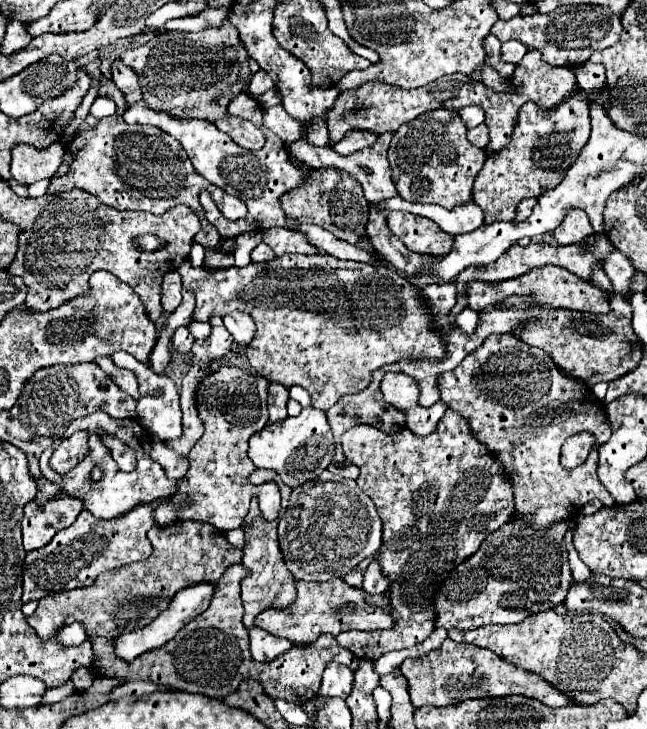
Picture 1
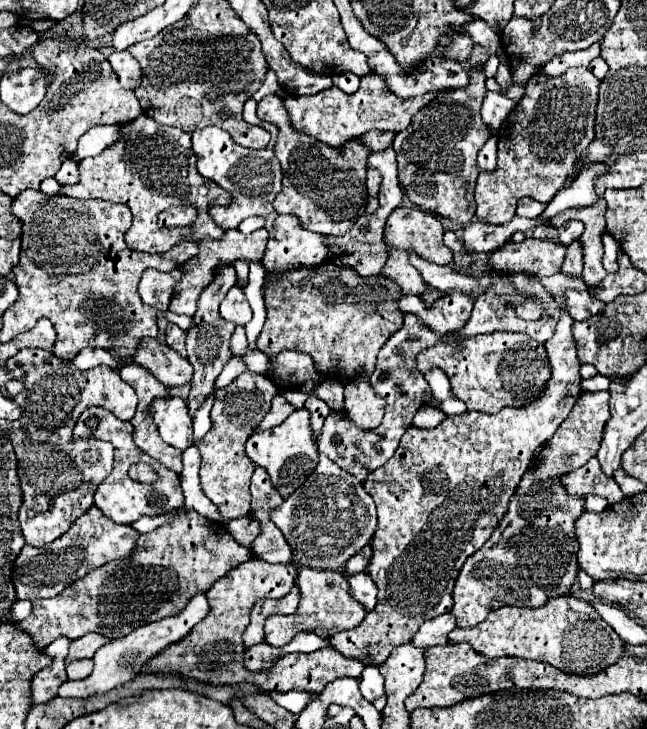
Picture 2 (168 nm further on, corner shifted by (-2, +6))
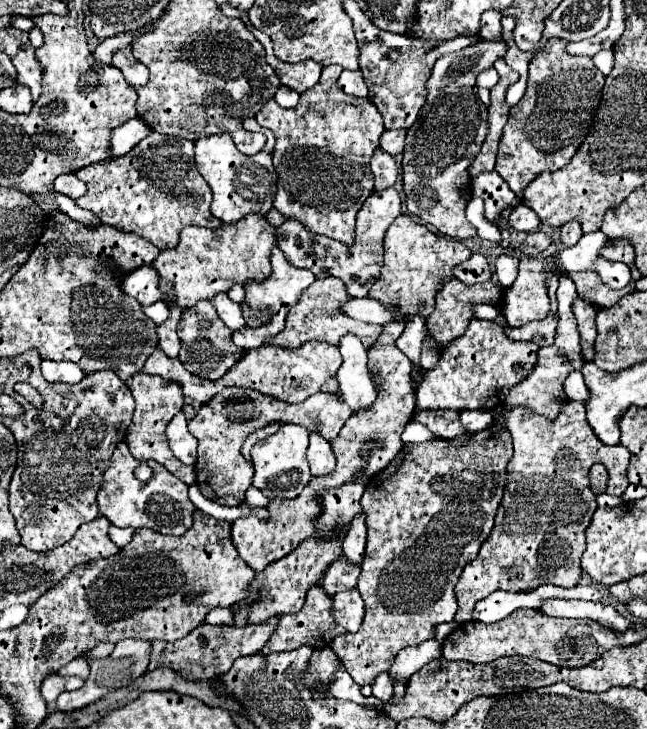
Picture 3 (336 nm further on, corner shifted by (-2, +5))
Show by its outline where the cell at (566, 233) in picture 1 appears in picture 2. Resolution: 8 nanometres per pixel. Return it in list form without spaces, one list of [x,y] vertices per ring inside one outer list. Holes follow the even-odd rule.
[[[569,220],[559,228],[559,240],[563,246],[569,246],[573,240],[577,240],[583,234],[585,226],[579,220]]]

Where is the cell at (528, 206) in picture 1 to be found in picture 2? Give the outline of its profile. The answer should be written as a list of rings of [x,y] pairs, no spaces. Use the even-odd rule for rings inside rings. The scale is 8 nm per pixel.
[[[523,198],[517,204],[517,216],[523,216],[523,218],[539,218],[541,210],[545,210],[545,206],[533,198]]]

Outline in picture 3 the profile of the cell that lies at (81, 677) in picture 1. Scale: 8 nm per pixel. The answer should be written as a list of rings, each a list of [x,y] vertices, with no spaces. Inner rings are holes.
[[[77,657],[77,659],[73,659],[71,663],[63,665],[63,667],[59,669],[59,673],[61,673],[61,675],[77,675],[77,677],[81,677],[81,679],[87,679],[87,677],[89,677],[89,665],[85,665],[85,659]]]

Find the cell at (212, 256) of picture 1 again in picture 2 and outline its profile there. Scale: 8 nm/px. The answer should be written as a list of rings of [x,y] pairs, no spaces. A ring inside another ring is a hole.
[[[221,266],[217,270],[217,276],[215,280],[203,290],[199,302],[197,302],[197,312],[193,316],[193,324],[191,328],[187,330],[187,360],[191,362],[191,366],[195,368],[195,374],[193,374],[193,380],[191,380],[191,394],[187,398],[189,402],[189,414],[193,414],[201,402],[207,398],[207,394],[213,390],[215,386],[215,380],[217,376],[221,374],[223,366],[229,362],[229,358],[233,356],[231,354],[231,344],[229,344],[229,338],[235,330],[233,322],[225,322],[221,316],[219,316],[219,302],[221,298],[225,298],[225,290],[229,290],[231,286],[235,286],[237,282],[237,276],[235,276],[235,270],[233,266]]]

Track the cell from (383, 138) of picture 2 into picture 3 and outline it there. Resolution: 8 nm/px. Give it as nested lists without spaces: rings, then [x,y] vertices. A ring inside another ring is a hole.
[[[387,129],[381,135],[381,151],[389,155],[401,155],[403,153],[403,141],[405,141],[405,129]]]

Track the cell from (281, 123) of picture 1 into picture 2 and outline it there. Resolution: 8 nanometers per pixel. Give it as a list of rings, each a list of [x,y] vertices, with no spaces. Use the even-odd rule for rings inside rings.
[[[367,74],[361,78],[361,88],[355,94],[343,94],[337,86],[331,86],[315,96],[289,96],[285,98],[285,108],[289,112],[291,124],[295,130],[301,130],[329,146],[341,146],[353,136],[361,136],[369,130],[391,130],[401,132],[409,126],[411,118],[417,110],[421,110],[425,104],[433,100],[433,96],[441,96],[445,92],[435,94],[423,94],[417,98],[401,100],[393,92],[385,88],[383,78],[377,78],[377,74]]]

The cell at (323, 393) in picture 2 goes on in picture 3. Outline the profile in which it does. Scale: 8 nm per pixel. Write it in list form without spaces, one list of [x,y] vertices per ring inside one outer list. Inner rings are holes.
[[[227,387],[225,391],[215,395],[209,403],[205,403],[199,409],[199,413],[189,421],[189,431],[199,441],[195,463],[197,485],[209,501],[227,507],[237,507],[245,501],[245,491],[253,481],[255,471],[253,463],[241,455],[241,445],[249,433],[271,421],[297,423],[307,429],[313,427],[315,421],[319,421],[321,435],[325,435],[327,441],[333,441],[339,435],[345,419],[349,419],[349,415],[351,407],[343,403],[337,395],[315,393],[301,403],[287,403],[249,387]]]

